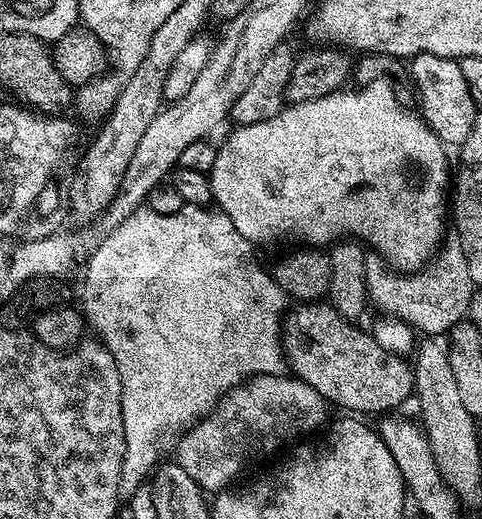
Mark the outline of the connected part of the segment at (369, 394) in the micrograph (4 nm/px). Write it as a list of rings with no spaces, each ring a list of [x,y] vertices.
[[[303,303],[295,308],[285,317],[285,352],[290,372],[309,383],[332,406],[340,405],[351,415],[387,415],[414,394],[414,368],[402,356],[381,347],[366,328],[358,329],[356,322],[347,321],[329,303]]]

